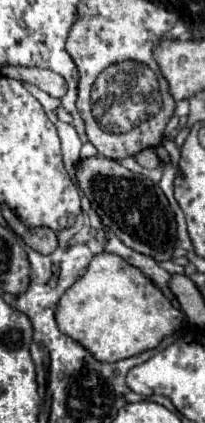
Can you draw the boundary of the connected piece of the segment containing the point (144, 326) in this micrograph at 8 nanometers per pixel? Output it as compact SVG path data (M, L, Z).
M108 252L96 254L92 258L84 276L60 298L56 308L58 328L72 340L80 342L100 362L118 362L156 348L166 336L172 336L184 324L184 316L186 314L180 308L174 308L162 290L140 268Z

